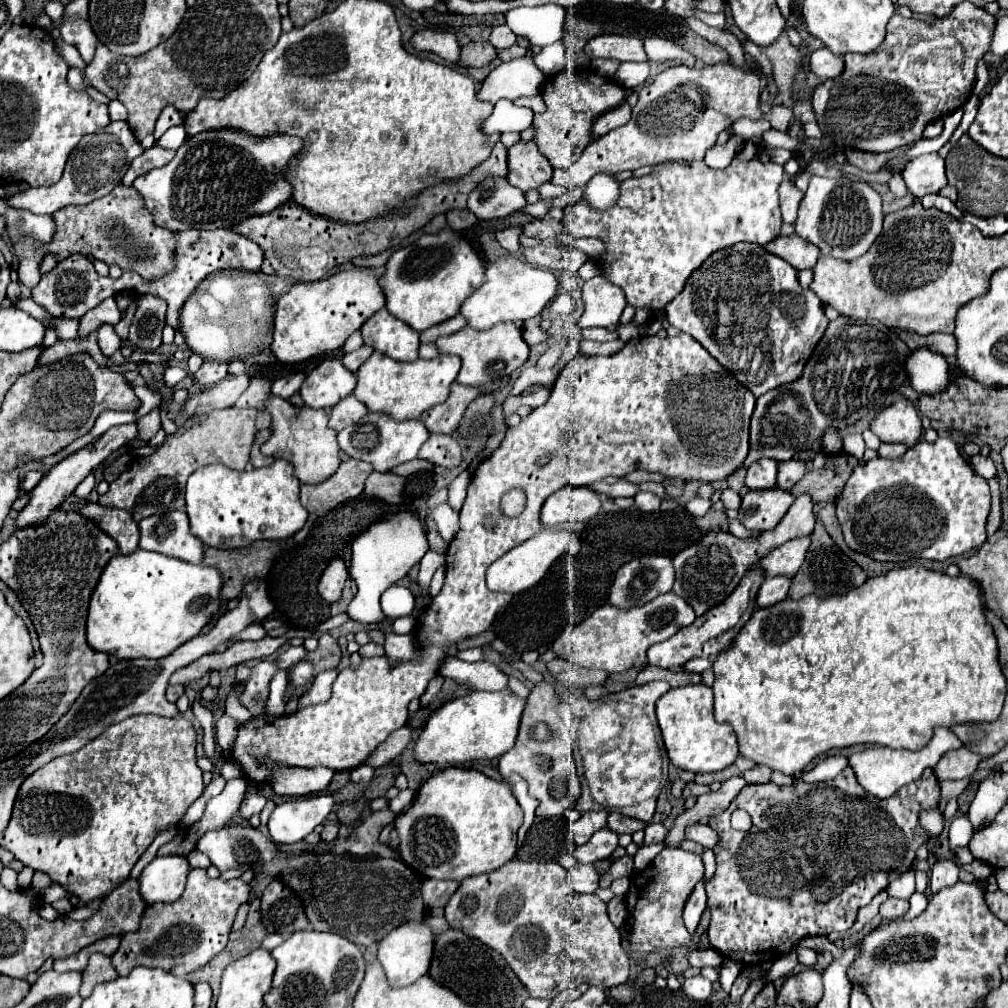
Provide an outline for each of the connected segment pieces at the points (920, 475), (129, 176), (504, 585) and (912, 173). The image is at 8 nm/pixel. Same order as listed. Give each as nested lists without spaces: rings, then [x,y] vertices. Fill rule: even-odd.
[[[937,437],[935,443],[919,441],[903,457],[883,459],[875,457],[867,463],[859,463],[843,487],[843,497],[837,503],[837,519],[843,527],[845,543],[877,561],[909,561],[931,559],[945,561],[979,549],[987,535],[985,523],[991,509],[991,493],[987,479],[979,477],[969,461],[961,455],[957,443],[949,437]]]
[[[153,145],[151,149],[147,149],[143,155],[139,155],[137,159],[133,159],[131,167],[127,169],[125,177],[123,177],[123,185],[131,185],[131,181],[135,181],[135,177],[151,171],[151,169],[157,169],[157,167],[163,167],[167,165],[167,161],[171,161],[171,157],[175,155],[175,151],[163,151],[163,147],[157,147]]]
[[[543,529],[537,535],[533,535],[531,539],[527,539],[525,543],[521,543],[519,547],[513,547],[509,553],[499,557],[495,563],[491,563],[491,567],[487,569],[487,587],[491,591],[503,591],[503,593],[511,593],[511,595],[527,591],[539,579],[543,579],[543,575],[547,573],[551,563],[571,547],[579,549],[579,541],[573,537],[573,533]]]
[[[927,153],[909,161],[903,169],[903,179],[909,193],[917,199],[923,199],[929,193],[937,193],[947,185],[945,177],[945,161],[937,153]]]

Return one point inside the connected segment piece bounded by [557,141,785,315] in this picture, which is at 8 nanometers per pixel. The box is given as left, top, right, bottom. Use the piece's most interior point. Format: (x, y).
(664, 225)

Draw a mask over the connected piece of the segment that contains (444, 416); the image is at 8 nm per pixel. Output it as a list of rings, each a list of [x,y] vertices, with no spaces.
[[[451,383],[451,393],[449,393],[447,401],[427,409],[421,415],[421,421],[425,423],[429,433],[447,433],[449,435],[457,429],[469,401],[473,401],[477,395],[481,395],[481,393],[475,387]]]

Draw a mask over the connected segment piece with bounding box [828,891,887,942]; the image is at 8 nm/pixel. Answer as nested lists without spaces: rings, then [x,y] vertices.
[[[881,891],[879,895],[875,895],[873,897],[873,901],[867,905],[867,907],[863,907],[861,911],[859,911],[859,915],[857,915],[857,921],[853,923],[853,927],[849,929],[849,931],[845,931],[845,933],[831,933],[828,935],[828,939],[831,942],[835,942],[839,938],[844,938],[845,936],[851,936],[853,933],[857,933],[857,931],[861,931],[861,929],[865,929],[865,925],[869,925],[877,915],[879,915],[879,905],[883,903],[887,899],[887,891]]]

